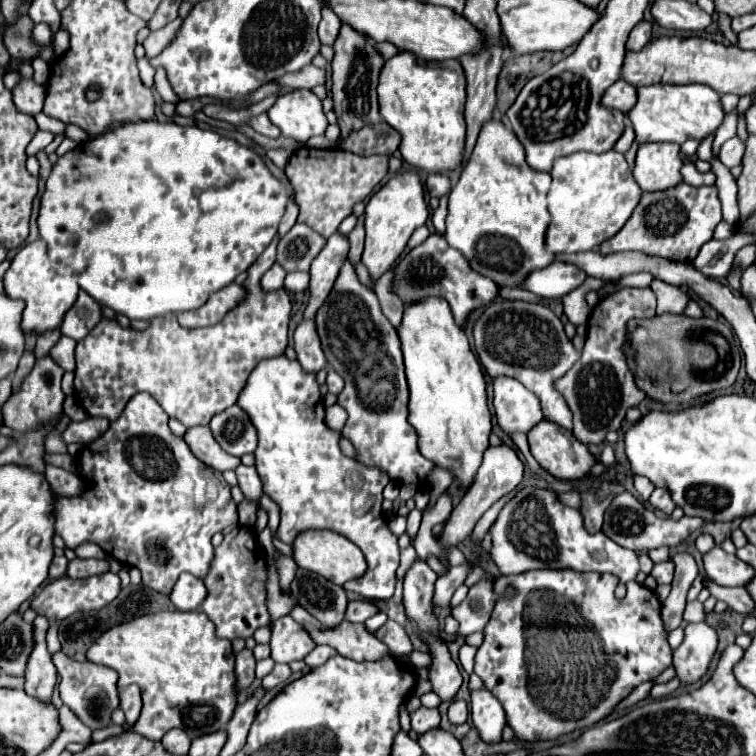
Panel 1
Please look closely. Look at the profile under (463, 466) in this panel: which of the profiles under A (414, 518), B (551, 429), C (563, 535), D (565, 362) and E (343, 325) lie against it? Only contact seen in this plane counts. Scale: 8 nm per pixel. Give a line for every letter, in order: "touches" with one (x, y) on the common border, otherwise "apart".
A: apart
B: apart
C: apart
D: touches (477, 359)
E: touches (408, 400)

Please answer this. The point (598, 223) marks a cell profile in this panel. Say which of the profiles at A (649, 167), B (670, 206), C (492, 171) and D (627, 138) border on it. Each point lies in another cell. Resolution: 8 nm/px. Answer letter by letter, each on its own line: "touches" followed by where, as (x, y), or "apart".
A: touches (634, 180)
B: touches (624, 224)
C: touches (549, 216)
D: touches (618, 151)

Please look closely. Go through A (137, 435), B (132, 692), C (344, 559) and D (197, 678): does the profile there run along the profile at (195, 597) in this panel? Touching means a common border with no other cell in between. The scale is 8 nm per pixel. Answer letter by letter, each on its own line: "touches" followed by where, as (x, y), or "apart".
A: touches (180, 574)
B: apart
C: apart
D: touches (186, 611)

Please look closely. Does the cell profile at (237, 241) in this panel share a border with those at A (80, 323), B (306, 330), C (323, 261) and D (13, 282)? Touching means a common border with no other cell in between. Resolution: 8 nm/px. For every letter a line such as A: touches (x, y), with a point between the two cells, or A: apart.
A: touches (91, 297)
B: apart
C: apart
D: touches (54, 269)

